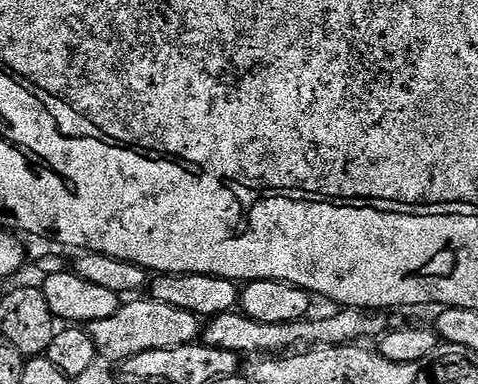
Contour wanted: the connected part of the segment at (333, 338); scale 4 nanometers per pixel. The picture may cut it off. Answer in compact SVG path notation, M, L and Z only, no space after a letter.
M341 308L338 311L338 314L329 314L326 318L310 317L308 320L288 322L287 324L263 324L251 320L246 314L240 312L214 314L204 323L205 331L203 331L203 326L199 334L199 342L202 346L217 346L220 350L229 350L238 356L257 353L260 355L262 352L288 351L290 348L296 347L293 346L296 342L309 342L305 344L316 344L317 346L361 344L366 341L364 338L380 339L381 335L386 333L391 326L390 315L385 312L360 308Z

